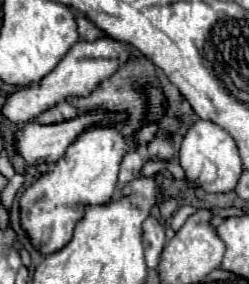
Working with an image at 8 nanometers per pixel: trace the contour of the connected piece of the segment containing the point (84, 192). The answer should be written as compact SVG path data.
M148 87L150 97L150 123L138 131L134 141L126 141L124 135L114 127L92 127L92 131L84 131L72 147L68 147L66 155L56 163L54 171L42 175L34 185L30 185L20 197L20 225L26 231L32 247L50 255L60 251L70 239L76 223L80 221L86 205L102 205L108 203L116 191L118 167L124 153L136 149L136 143L148 143L156 133L156 121L162 115L162 93L154 87Z

